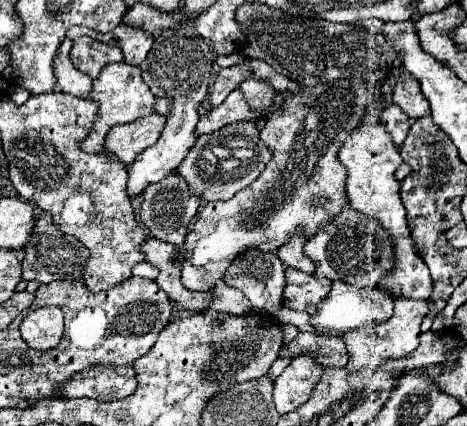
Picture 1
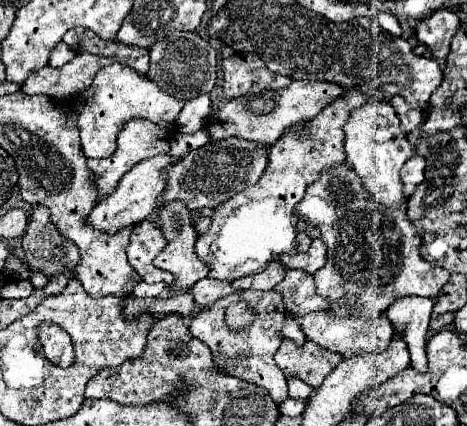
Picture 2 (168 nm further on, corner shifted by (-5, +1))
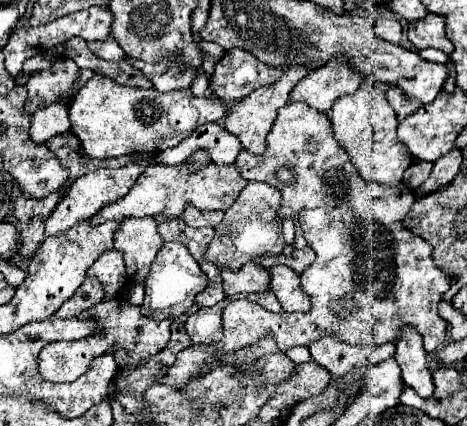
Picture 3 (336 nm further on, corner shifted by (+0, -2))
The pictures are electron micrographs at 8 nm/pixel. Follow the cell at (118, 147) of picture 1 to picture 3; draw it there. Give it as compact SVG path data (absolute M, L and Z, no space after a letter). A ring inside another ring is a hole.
M128 164L124 168L116 168L116 170L110 170L110 168L100 168L96 172L90 172L86 176L80 176L72 188L68 190L68 194L56 204L56 208L52 210L52 214L48 216L46 220L46 236L60 236L62 232L66 232L68 228L72 228L72 224L76 222L82 222L82 220L88 220L92 218L102 206L106 204L112 204L120 198L124 198L130 188L134 186L136 178L144 172L144 164Z

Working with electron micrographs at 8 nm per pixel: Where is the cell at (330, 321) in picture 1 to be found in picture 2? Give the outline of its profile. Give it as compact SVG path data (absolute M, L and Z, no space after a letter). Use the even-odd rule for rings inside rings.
M319 311L319 313L307 313L301 319L301 329L307 339L315 341L317 345L325 345L325 349L329 349L329 351L337 351L343 357L351 357L355 353L381 353L387 349L391 337L393 337L393 325L387 319L387 315L367 321L367 319L359 319L355 315L337 317L331 311Z

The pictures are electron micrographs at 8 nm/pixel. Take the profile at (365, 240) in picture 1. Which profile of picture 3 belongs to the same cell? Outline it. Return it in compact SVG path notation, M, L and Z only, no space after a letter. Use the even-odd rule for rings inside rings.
M288 102L278 110L278 118L268 134L268 148L264 156L248 156L240 152L236 158L236 168L242 178L246 180L260 180L270 186L276 186L282 192L282 206L280 206L280 220L298 216L308 246L314 248L316 260L308 266L306 272L300 274L302 278L302 292L310 296L310 310L308 312L280 312L272 314L258 306L256 302L248 300L234 300L224 308L224 336L220 342L210 346L196 346L178 352L176 362L166 370L158 372L158 380L180 390L188 380L198 376L200 372L210 372L220 366L220 354L230 354L242 350L246 346L254 346L264 334L272 334L276 338L276 346L286 352L294 346L310 346L324 334L334 334L338 340L356 346L380 346L386 342L396 344L398 332L404 326L414 328L422 340L426 352L434 352L446 338L446 322L438 316L438 302L442 294L450 288L450 280L446 274L434 266L432 262L432 246L418 236L412 236L406 228L402 228L400 220L408 214L410 206L414 204L414 194L406 186L406 182L398 186L384 186L364 180L360 172L354 168L348 152L340 146L340 142L332 134L332 122L326 114L316 112L306 102ZM280 166L290 166L296 170L298 182L294 186L276 184L276 170Z

